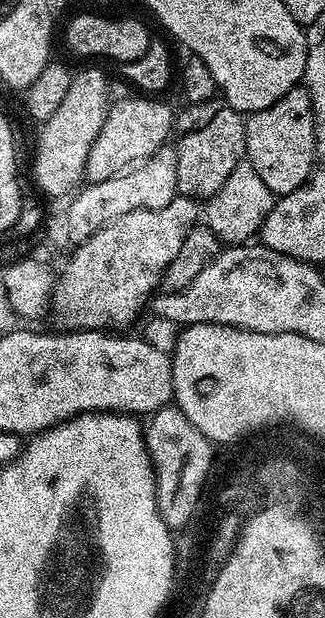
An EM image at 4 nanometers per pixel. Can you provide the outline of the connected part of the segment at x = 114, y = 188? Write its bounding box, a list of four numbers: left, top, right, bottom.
[65,147,176,244]

